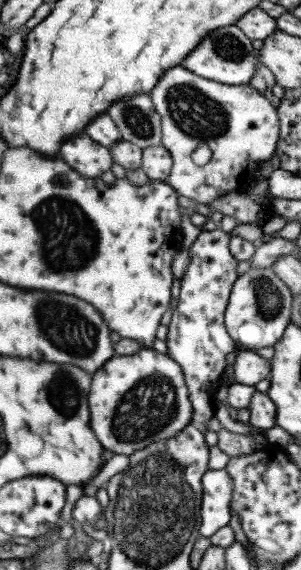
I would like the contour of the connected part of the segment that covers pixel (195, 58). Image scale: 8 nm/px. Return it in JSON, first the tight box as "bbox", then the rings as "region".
{"bbox":[181,25,257,85],"region":[[[227,25],[227,27],[219,27],[219,29],[211,31],[195,47],[195,51],[191,51],[187,55],[187,59],[181,63],[181,67],[185,67],[187,71],[191,71],[203,79],[211,79],[217,83],[247,85],[257,71],[257,61],[253,57],[253,51],[255,49],[251,47],[251,39],[245,37],[243,31],[237,25]]]}

